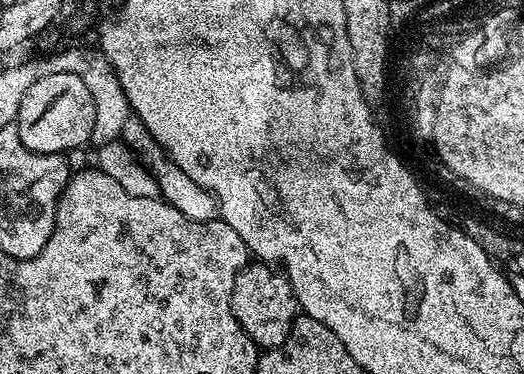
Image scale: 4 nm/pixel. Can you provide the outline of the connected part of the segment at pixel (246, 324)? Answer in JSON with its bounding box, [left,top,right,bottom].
[231,262,300,349]

